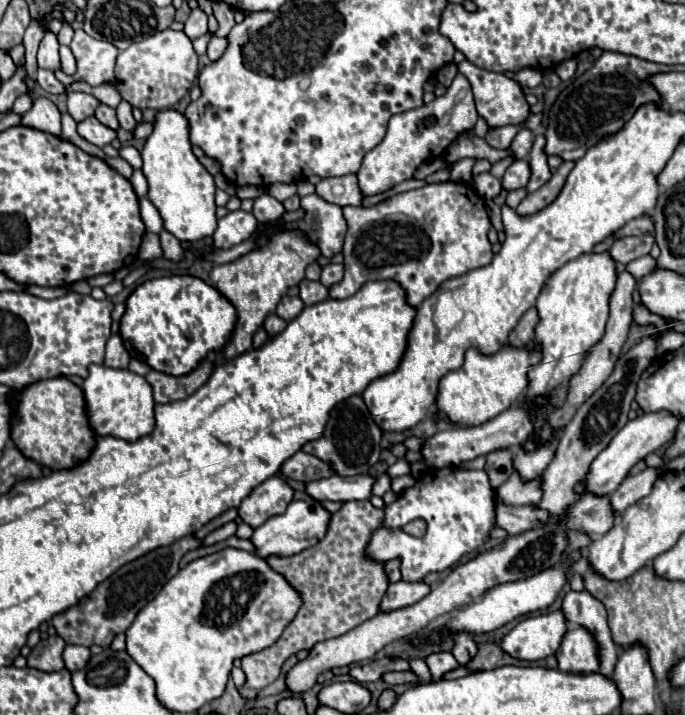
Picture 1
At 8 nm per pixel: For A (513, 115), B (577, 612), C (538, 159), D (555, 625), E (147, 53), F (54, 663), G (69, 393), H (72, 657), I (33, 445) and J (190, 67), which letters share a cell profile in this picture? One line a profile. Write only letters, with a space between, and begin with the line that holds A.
A
B
C
D
E J
F
G I
H

